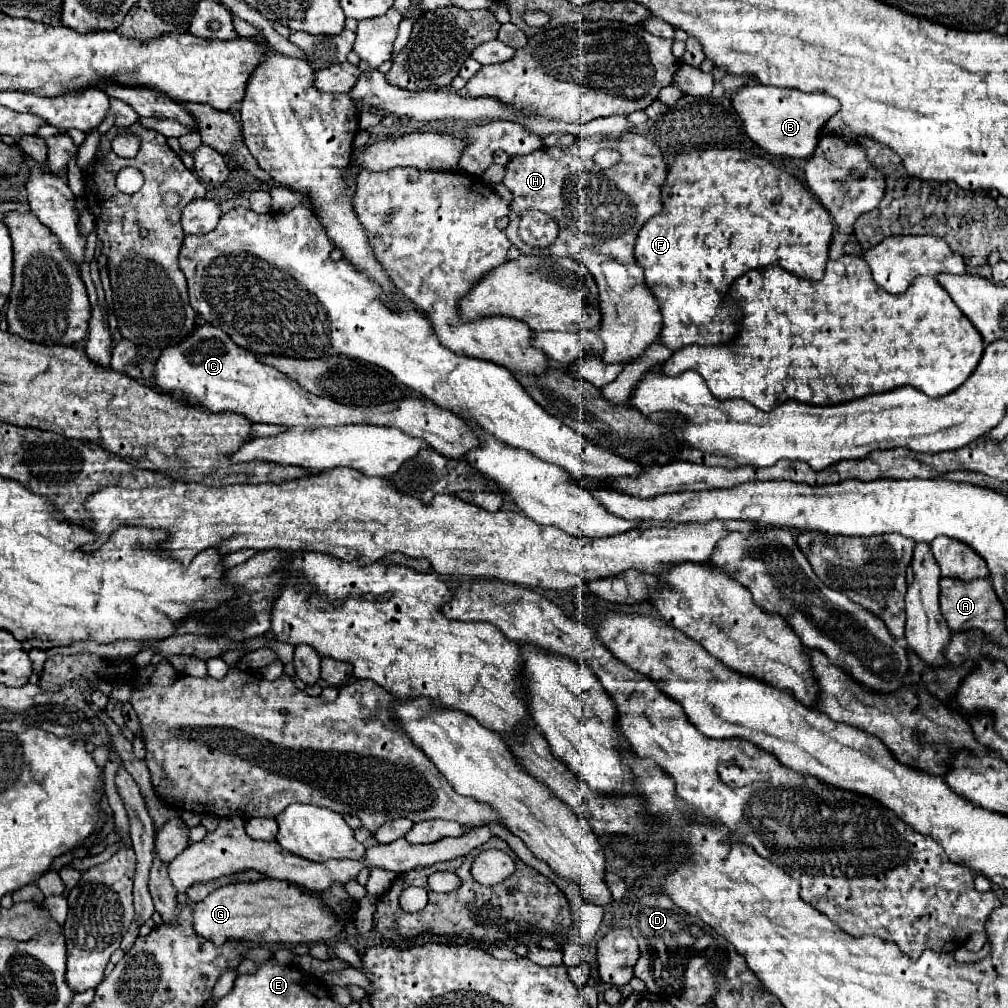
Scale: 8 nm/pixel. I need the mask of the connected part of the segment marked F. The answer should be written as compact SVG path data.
M712 147L706 151L692 151L692 153L682 153L676 157L676 161L670 165L668 169L668 179L662 187L662 203L664 209L654 215L638 233L636 239L636 249L634 255L638 259L638 263L644 267L644 277L646 277L646 285L650 287L650 291L656 295L656 301L660 305L660 313L664 317L662 321L662 329L658 333L658 341L662 345L666 345L672 351L678 351L680 347L686 345L722 345L722 343L732 343L732 339L736 339L738 335L738 327L742 321L742 309L738 305L728 305L728 291L732 287L732 281L736 281L736 277L758 269L762 265L780 265L782 269L786 269L788 273L794 273L796 277L806 277L806 279L820 279L824 275L824 267L828 261L828 251L830 251L830 239L834 233L832 227L832 219L830 213L822 207L822 203L818 203L818 199L790 173L776 169L770 161L762 159L762 157L748 155L740 149L718 148Z

